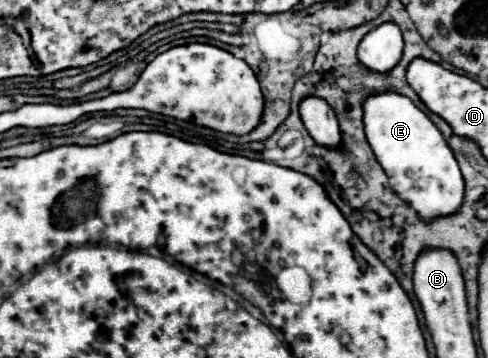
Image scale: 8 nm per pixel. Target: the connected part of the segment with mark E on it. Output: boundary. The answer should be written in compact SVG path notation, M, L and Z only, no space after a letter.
M385 91L371 95L363 103L365 135L383 167L393 191L411 207L423 221L433 221L443 215L453 215L461 209L465 183L455 161L455 155L433 121L413 105L405 95Z

